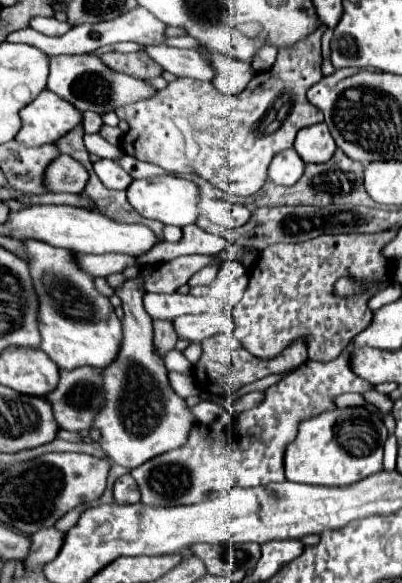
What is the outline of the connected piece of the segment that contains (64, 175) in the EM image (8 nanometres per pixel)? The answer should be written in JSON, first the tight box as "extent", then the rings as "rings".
{"extent":[46,154,86,194],"rings":[[[60,154],[50,168],[46,168],[46,190],[48,192],[70,192],[80,194],[86,186],[86,168],[68,154]]]}

